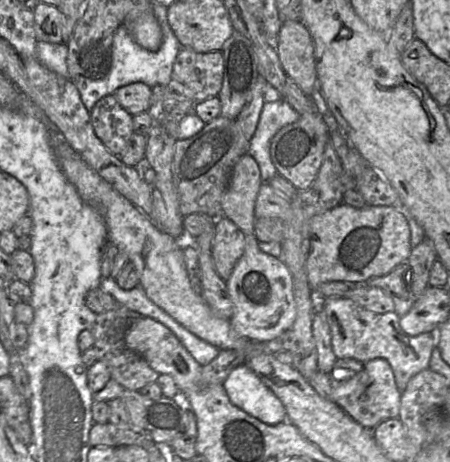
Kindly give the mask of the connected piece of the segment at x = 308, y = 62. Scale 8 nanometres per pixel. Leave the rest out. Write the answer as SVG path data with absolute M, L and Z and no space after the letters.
M299 20L283 23L276 47L283 70L302 90L312 97L317 88L313 39Z

